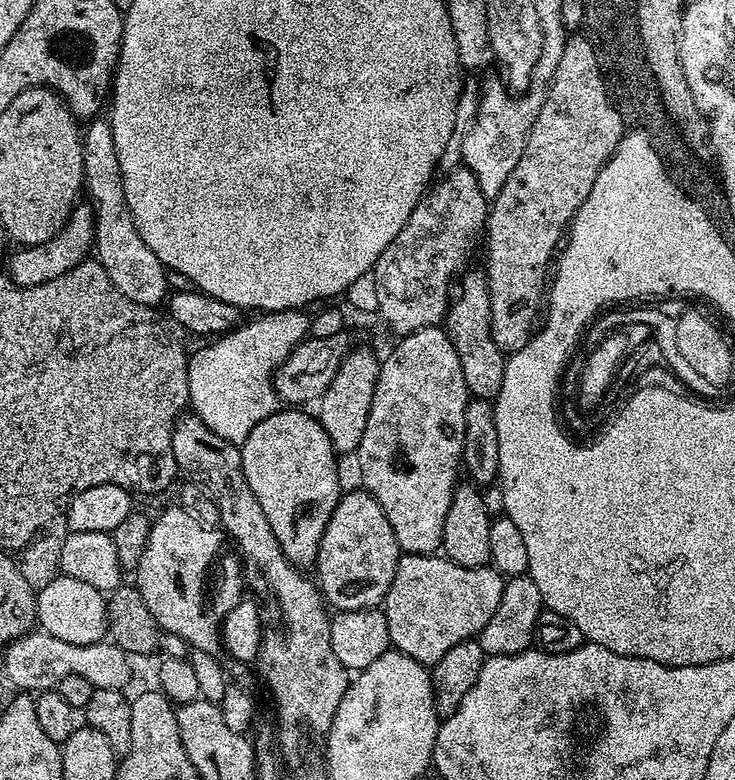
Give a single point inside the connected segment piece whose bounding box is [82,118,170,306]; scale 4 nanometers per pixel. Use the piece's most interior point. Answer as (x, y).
(136, 271)

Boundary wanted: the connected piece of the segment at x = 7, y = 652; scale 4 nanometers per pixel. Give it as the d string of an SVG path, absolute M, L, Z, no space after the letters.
M33 630L7 645L3 652L4 672L8 675L9 682L16 690L23 690L28 694L40 694L45 690L55 689L60 680L70 674L86 678L86 682L90 682L93 688L124 690L130 684L129 654L107 639L100 640L97 644L74 646L74 642L62 642L62 638L54 638L54 634L49 632Z

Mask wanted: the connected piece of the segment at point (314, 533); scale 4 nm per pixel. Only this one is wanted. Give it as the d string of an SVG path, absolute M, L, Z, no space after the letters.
M284 406L270 414L270 418L258 422L258 426L250 430L239 449L246 482L250 490L254 490L254 498L258 498L258 506L262 506L266 522L270 522L270 530L274 530L274 538L278 538L282 554L286 554L288 561L297 568L311 569L316 562L326 522L330 522L330 514L334 514L334 506L338 506L342 495L340 468L336 465L338 453L334 450L330 438L326 438L326 430L322 430L319 419L313 413L311 416L308 410Z

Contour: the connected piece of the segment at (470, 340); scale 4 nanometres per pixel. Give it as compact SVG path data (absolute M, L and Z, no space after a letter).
M467 271L459 279L444 328L458 353L469 393L477 399L493 399L501 390L506 356L494 342L487 277L481 271Z

